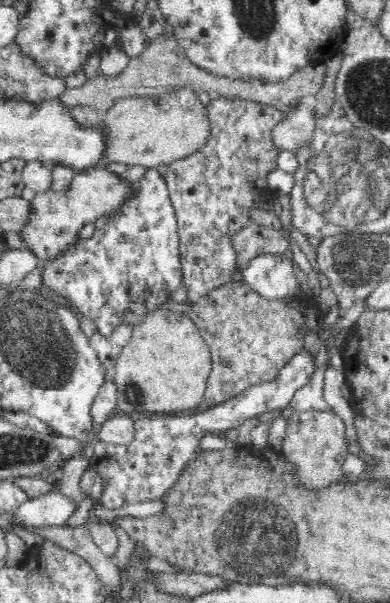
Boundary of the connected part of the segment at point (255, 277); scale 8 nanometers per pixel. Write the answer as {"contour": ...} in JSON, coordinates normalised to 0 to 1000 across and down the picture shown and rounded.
{"contour":[[[674,423],[654,426],[633,446],[623,446],[623,463],[669,493],[690,498],[744,498],[764,478],[762,459],[746,441],[749,433],[728,423]]]}

